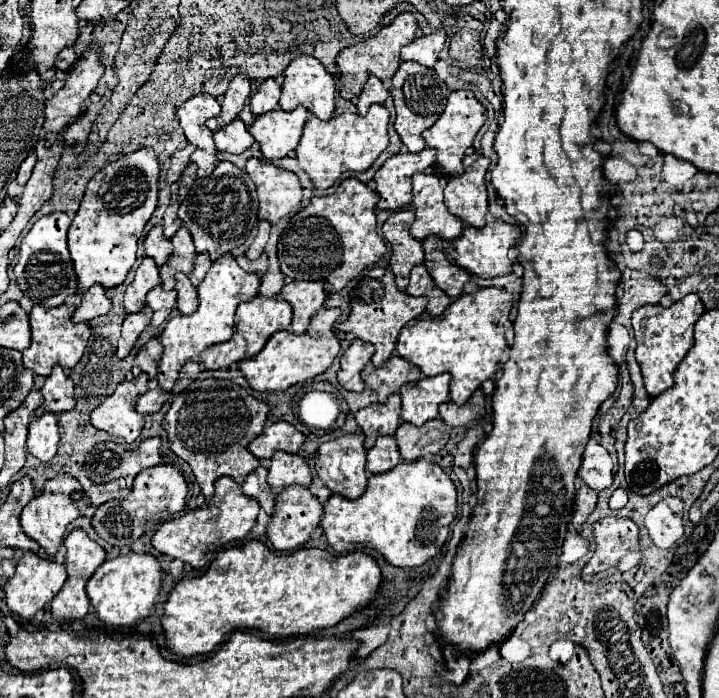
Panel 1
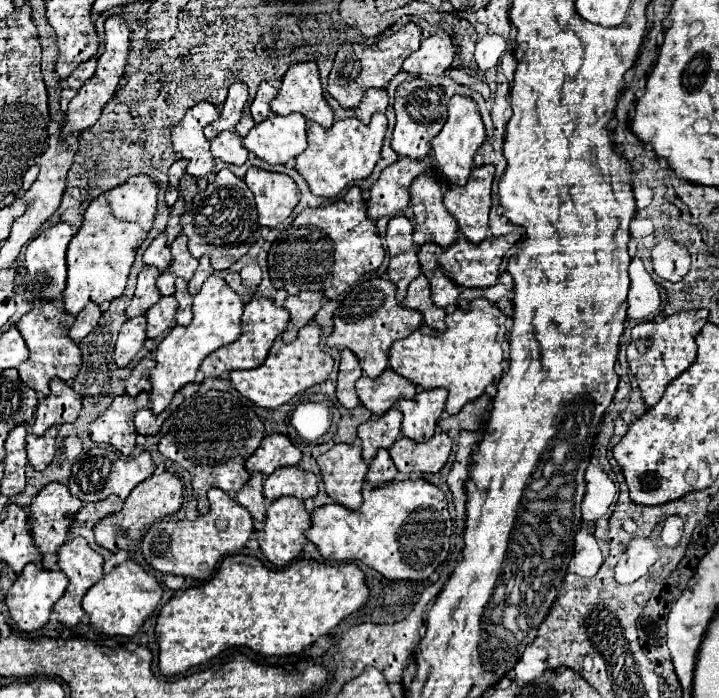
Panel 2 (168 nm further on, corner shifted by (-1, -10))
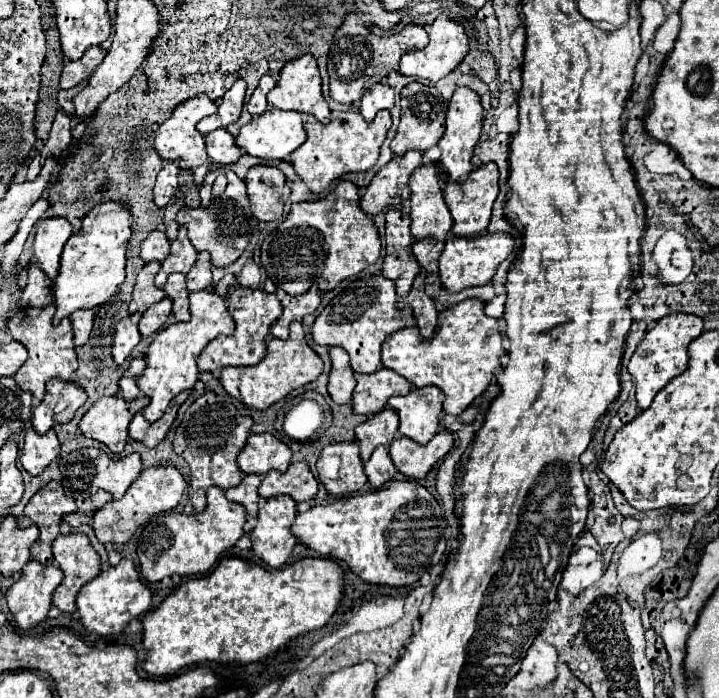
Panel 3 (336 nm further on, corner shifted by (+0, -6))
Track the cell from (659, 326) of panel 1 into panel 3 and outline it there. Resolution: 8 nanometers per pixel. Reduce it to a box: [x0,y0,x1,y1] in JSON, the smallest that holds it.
[628,314,702,410]

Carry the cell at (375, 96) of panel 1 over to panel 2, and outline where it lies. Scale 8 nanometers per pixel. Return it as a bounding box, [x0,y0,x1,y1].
[359,88,387,124]

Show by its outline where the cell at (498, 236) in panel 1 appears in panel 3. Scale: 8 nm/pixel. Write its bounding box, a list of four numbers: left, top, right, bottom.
[440,234,514,292]

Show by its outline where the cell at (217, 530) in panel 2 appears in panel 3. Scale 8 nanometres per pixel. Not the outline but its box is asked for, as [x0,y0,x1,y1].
[138,486,246,582]

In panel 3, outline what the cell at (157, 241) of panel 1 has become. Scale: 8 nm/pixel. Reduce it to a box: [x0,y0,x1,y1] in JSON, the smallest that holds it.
[140,230,170,262]

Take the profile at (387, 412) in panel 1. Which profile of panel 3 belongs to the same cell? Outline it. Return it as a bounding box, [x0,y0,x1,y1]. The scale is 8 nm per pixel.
[356,408,398,462]

